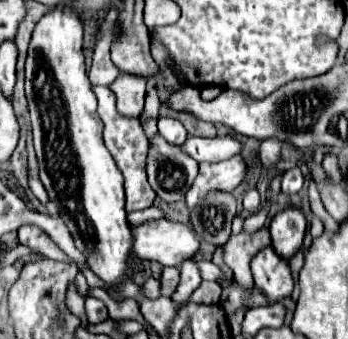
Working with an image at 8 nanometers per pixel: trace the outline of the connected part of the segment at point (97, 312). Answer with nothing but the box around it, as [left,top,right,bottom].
[85,297,109,323]

